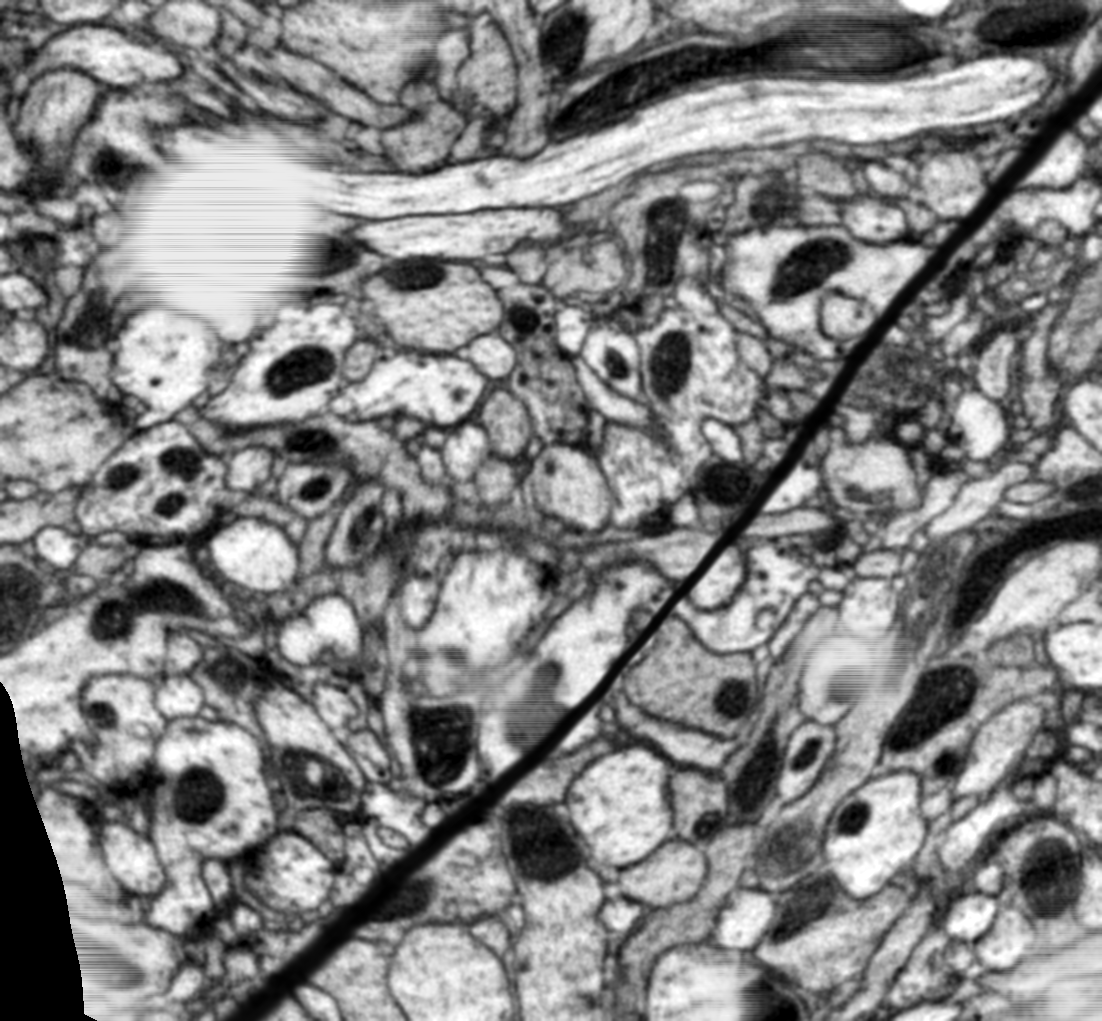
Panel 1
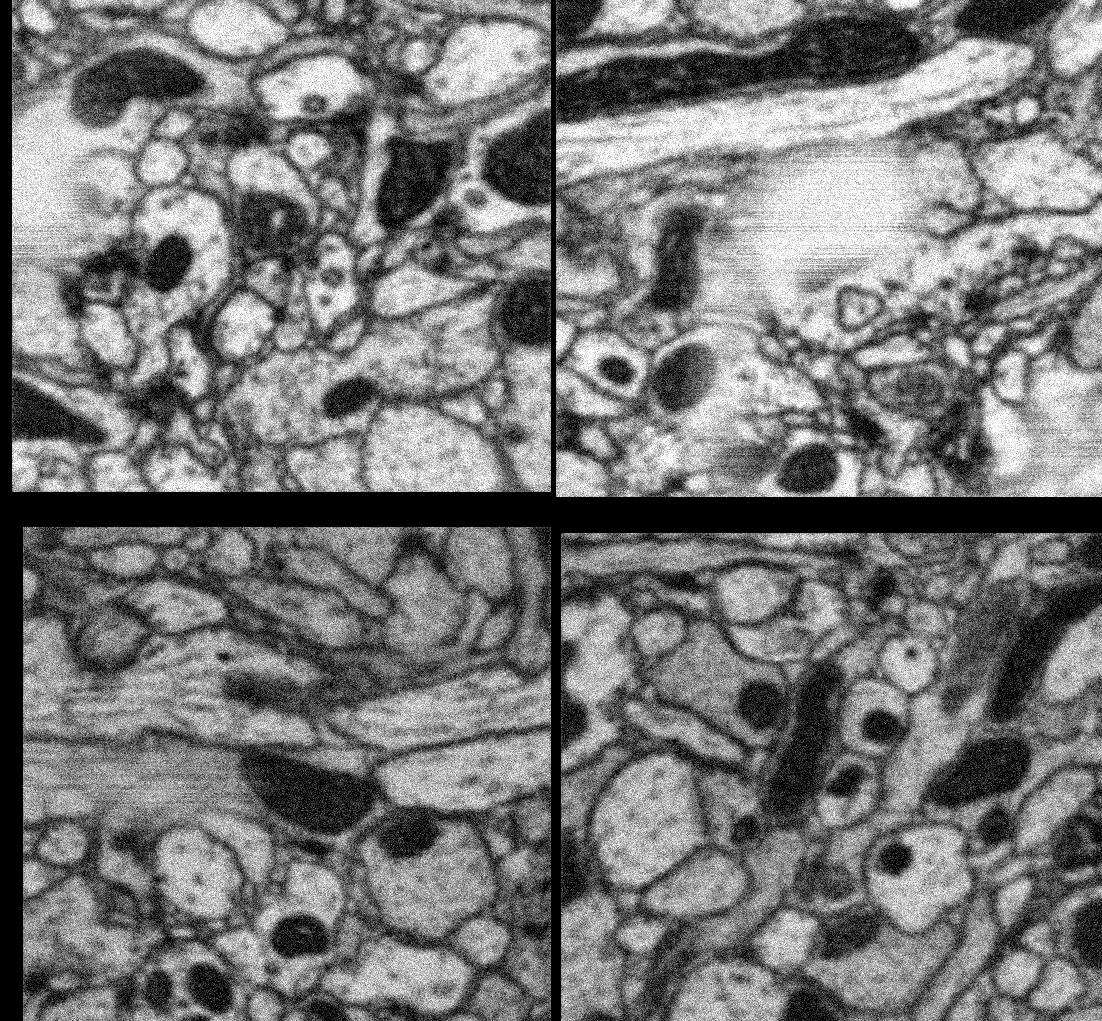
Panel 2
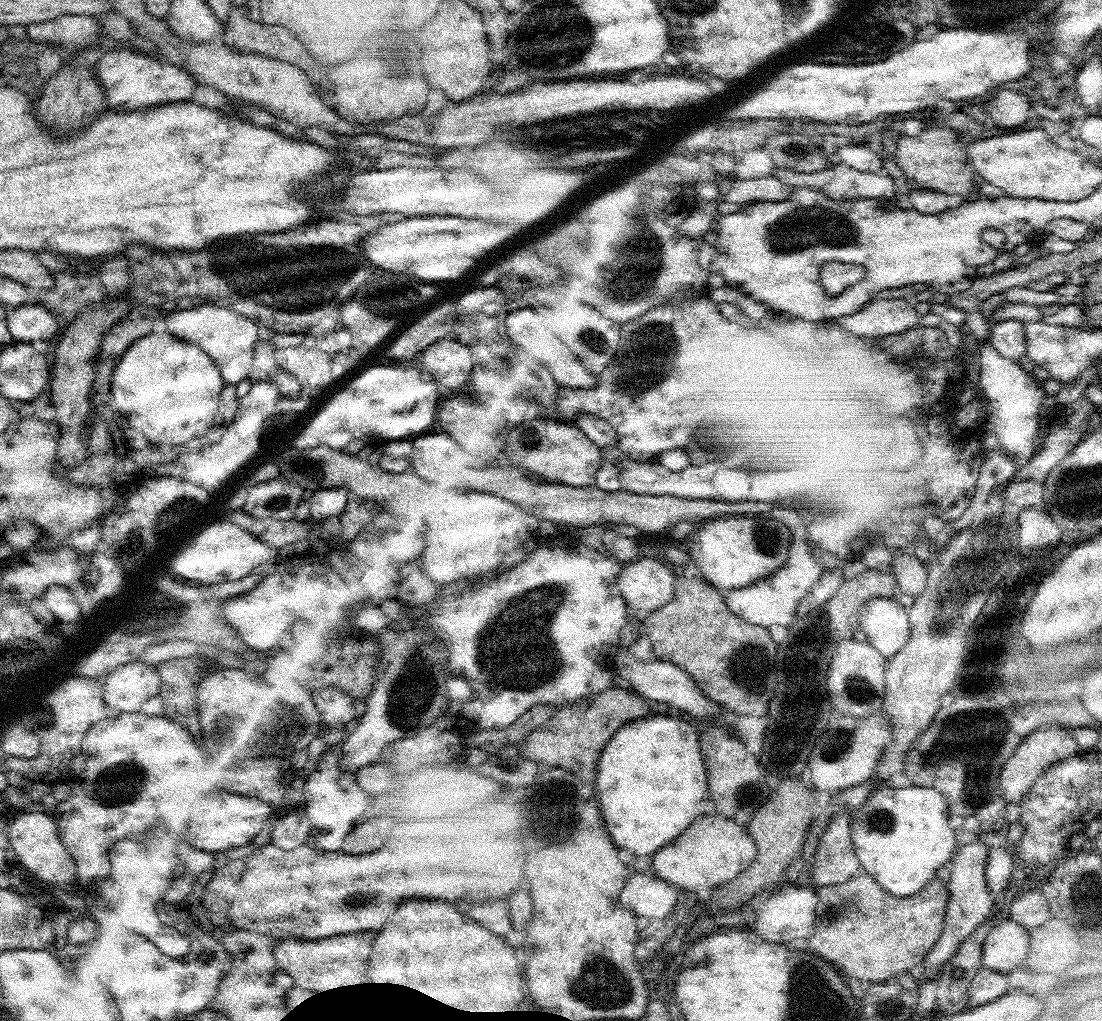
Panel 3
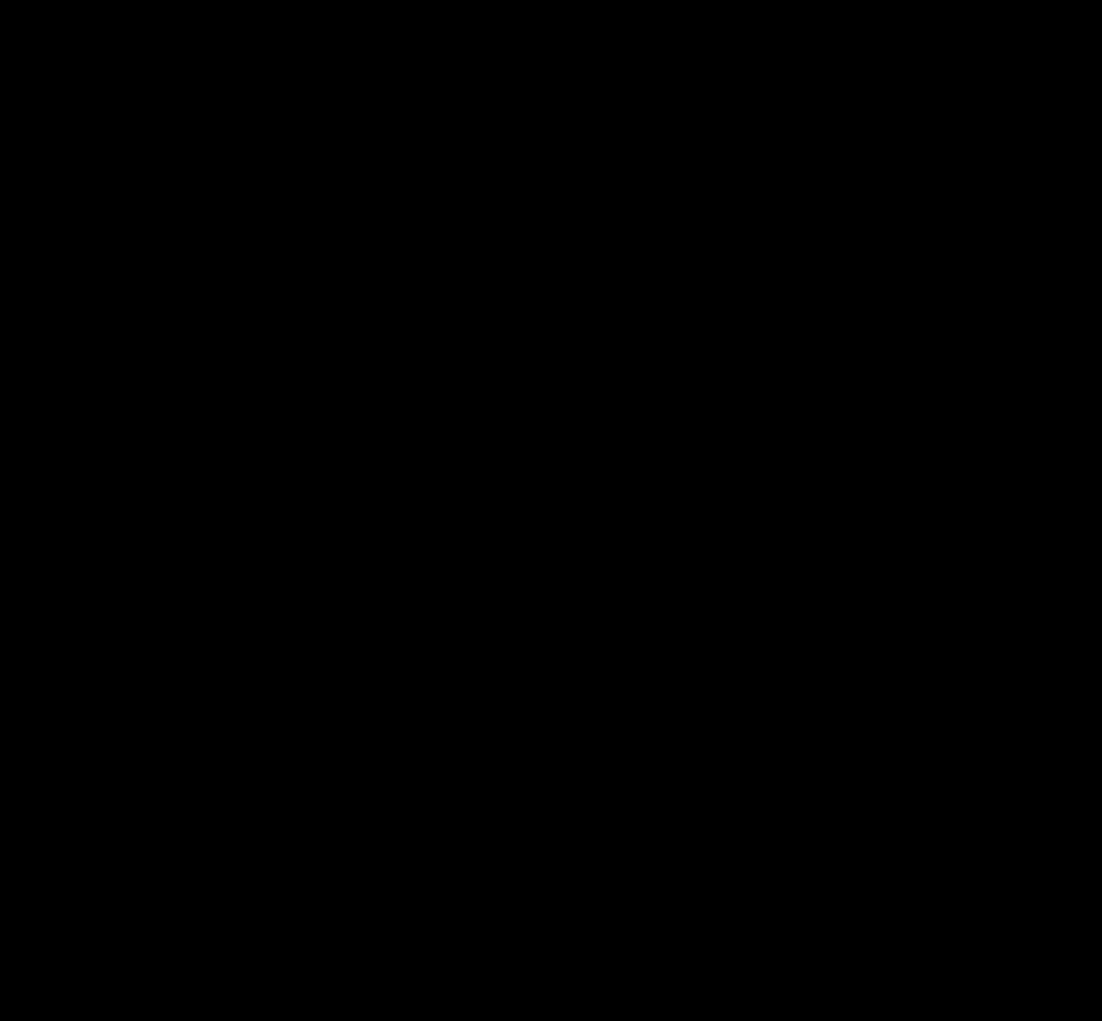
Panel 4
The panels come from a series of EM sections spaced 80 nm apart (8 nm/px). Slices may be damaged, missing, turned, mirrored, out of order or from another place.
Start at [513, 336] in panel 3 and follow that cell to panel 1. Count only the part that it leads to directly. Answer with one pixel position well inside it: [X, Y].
[571, 323]

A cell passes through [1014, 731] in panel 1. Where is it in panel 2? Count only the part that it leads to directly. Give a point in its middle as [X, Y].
[1061, 797]

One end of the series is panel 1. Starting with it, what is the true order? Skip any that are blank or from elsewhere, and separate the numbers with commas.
1, 2, 3

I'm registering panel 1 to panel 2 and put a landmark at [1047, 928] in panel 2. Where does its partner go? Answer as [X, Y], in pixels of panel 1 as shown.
[997, 872]

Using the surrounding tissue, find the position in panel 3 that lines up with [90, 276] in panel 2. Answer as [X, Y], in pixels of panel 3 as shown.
[29, 787]

